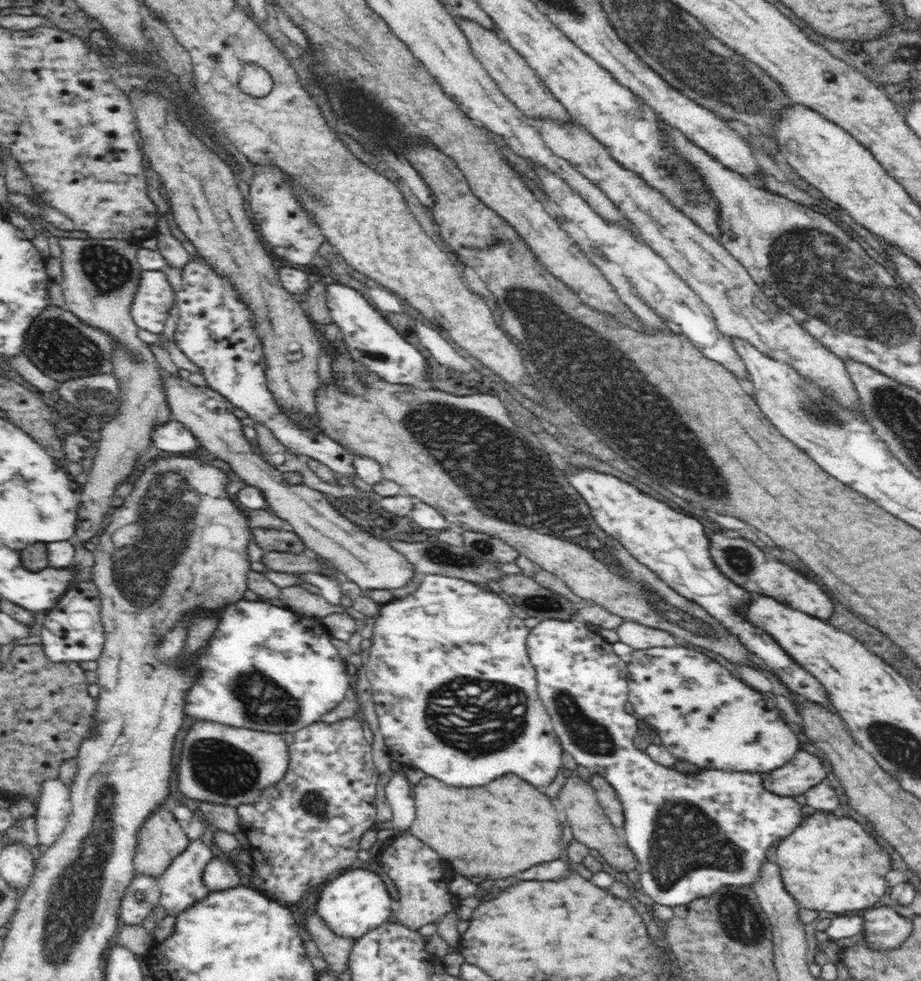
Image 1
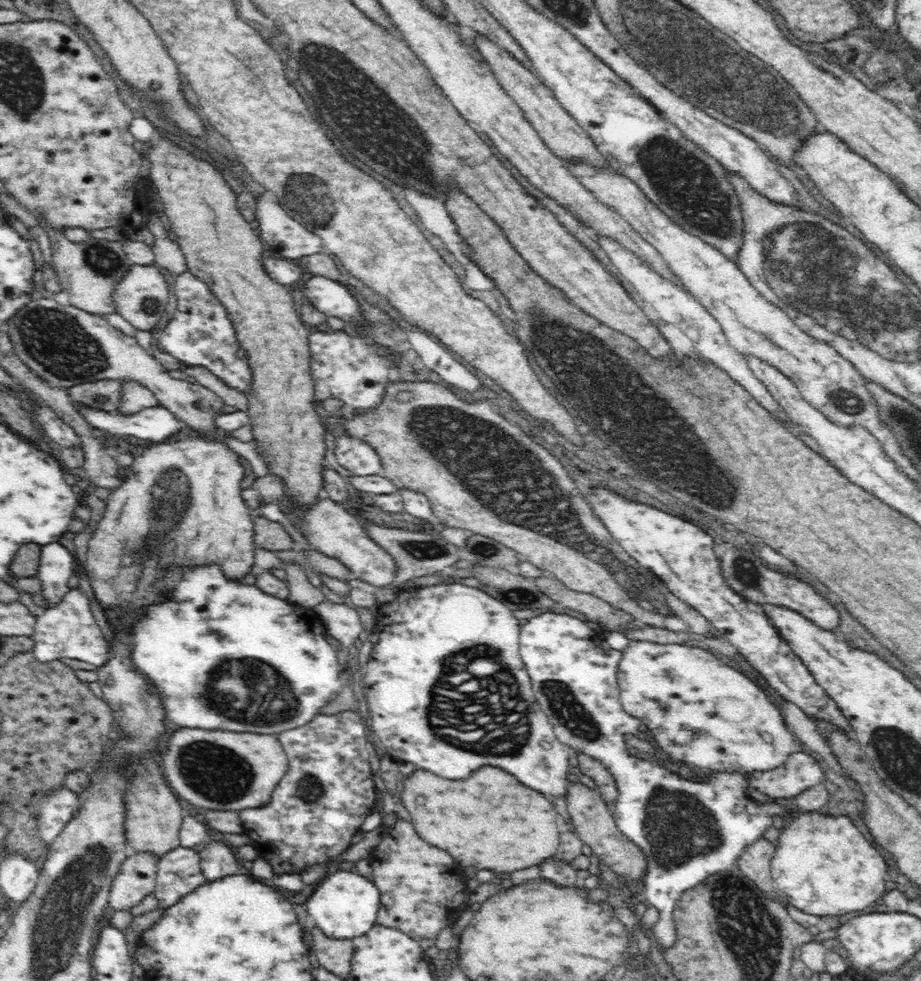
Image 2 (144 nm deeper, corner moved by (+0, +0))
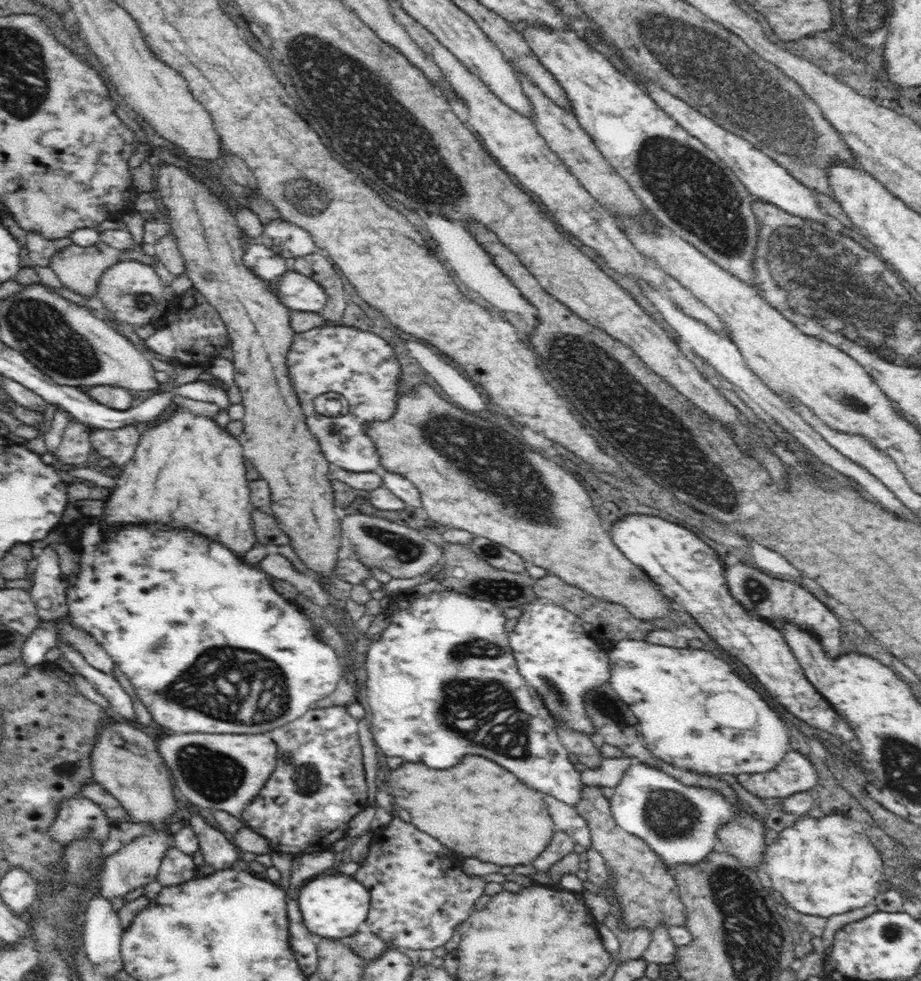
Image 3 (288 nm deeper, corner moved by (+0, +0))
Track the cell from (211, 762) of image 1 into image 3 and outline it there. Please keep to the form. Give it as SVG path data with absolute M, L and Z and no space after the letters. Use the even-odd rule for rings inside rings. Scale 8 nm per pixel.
M168 734L168 738L158 738L158 752L164 764L170 768L172 782L182 790L182 796L188 798L194 806L202 806L204 810L226 810L240 818L242 810L250 806L278 764L276 744L264 734Z

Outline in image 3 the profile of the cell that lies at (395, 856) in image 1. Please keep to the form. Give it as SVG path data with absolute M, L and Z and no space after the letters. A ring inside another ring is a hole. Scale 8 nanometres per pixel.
M396 816L388 830L384 832L384 838L378 838L378 834L372 836L372 842L368 846L368 856L360 862L360 868L352 874L354 880L358 880L362 886L370 892L370 912L368 920L364 922L364 928L378 934L380 938L394 942L394 946L410 948L410 950L436 950L450 942L456 928L466 924L470 916L476 912L476 902L484 894L486 880L484 876L468 876L462 870L462 860L458 854L454 854L450 848L446 848L438 838L416 830L416 826L402 824Z

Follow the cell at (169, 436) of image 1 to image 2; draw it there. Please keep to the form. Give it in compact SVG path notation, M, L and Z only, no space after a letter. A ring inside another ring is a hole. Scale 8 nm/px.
M74 402L74 406L92 428L104 430L106 434L114 434L114 436L116 434L136 436L142 442L146 440L148 444L172 440L180 432L188 430L184 422L180 422L168 408L160 404L154 408L140 410L138 414L132 414L132 416L122 416L120 412L110 416L110 412L100 412L96 408L88 408L78 402Z

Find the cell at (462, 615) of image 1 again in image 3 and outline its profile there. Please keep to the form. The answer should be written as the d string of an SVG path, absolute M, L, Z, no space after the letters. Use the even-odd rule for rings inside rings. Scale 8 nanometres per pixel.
M442 588L442 592L430 592L430 596L402 596L396 594L394 600L394 608L392 608L392 624L382 632L380 640L372 642L366 654L366 670L368 680L366 680L366 690L368 690L368 706L372 708L372 738L378 746L378 750L382 754L388 756L402 756L406 758L406 764L416 764L416 762L424 762L432 768L450 768L452 764L456 764L464 754L480 754L486 756L490 760L496 760L500 766L512 770L520 780L524 780L526 784L534 786L538 792L542 794L552 794L554 800L560 800L562 804L568 806L578 806L580 802L584 802L584 782L582 782L582 772L576 770L576 766L570 762L568 758L568 750L562 744L562 738L558 736L554 722L550 718L546 718L546 714L540 710L540 704L534 702L534 698L528 694L528 688L524 684L524 678L520 676L520 672L516 672L516 662L514 662L514 654L510 650L510 642L506 640L506 632L504 632L504 616L496 610L496 606L492 606L492 602L482 602L482 600L474 600L474 598L466 598L462 594L456 594L452 590Z

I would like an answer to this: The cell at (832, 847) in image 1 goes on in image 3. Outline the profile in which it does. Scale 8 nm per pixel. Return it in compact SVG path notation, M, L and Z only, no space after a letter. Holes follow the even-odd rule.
M842 814L820 816L820 818L806 816L792 822L792 826L788 824L788 828L780 830L776 842L766 848L766 864L762 868L770 876L772 886L786 898L790 908L802 914L830 918L834 914L844 914L862 908L876 894L880 894L880 880L884 874L882 860L878 856L878 850L868 840L868 836L858 834L852 828L852 822L854 820L844 818Z

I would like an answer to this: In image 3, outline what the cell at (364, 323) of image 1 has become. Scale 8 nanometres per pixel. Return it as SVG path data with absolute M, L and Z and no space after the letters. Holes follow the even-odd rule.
M286 272L278 280L274 280L274 284L274 292L278 292L280 302L288 308L294 308L294 312L320 314L320 310L326 306L328 294L324 292L324 288L316 280L300 272Z

